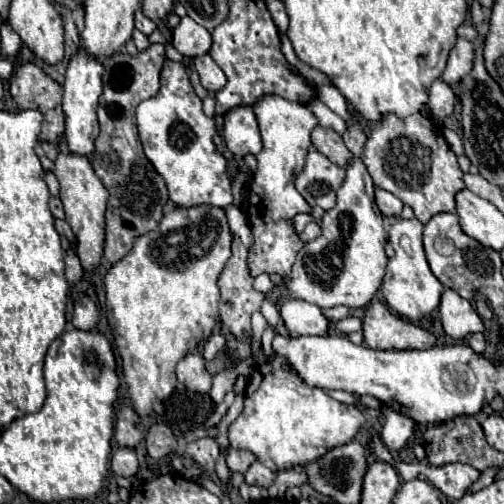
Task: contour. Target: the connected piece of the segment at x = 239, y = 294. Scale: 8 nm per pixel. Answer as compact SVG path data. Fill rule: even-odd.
M234 236L232 238L232 256L230 256L228 264L224 266L220 278L218 278L218 286L220 286L220 320L238 338L252 338L250 316L256 310L260 310L260 306L264 302L264 294L254 288L254 278L250 276L250 268L248 268L246 258L248 258L248 248L240 242L238 236Z

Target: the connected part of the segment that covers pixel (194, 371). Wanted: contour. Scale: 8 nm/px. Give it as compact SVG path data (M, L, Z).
M186 354L176 365L176 375L192 392L208 392L212 386L212 376L208 374L200 354Z

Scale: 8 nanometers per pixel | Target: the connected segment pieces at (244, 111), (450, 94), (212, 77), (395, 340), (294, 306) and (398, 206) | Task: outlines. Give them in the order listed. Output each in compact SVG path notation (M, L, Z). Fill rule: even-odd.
M236 106L224 116L224 142L234 158L242 158L246 154L262 152L262 138L258 130L256 116L250 106Z
M438 78L430 88L430 100L428 100L432 114L436 118L444 120L446 116L450 116L454 112L454 104L456 104L456 94L454 94L452 86Z
M208 54L194 58L194 70L200 74L200 82L208 92L218 92L224 88L226 76Z
M372 302L364 314L364 344L378 350L424 350L432 348L436 338L428 330L392 314L386 304Z
M284 300L280 306L282 320L290 336L322 336L328 332L330 322L324 318L322 310L304 300Z
M376 190L376 204L382 212L382 216L400 216L402 212L402 200L396 198L394 194L386 192L386 190Z

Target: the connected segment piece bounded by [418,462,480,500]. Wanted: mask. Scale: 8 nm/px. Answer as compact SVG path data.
M418 462L420 474L424 474L438 490L442 490L450 498L462 498L466 488L480 478L480 472L468 464L448 464L442 468L434 468L428 462Z

